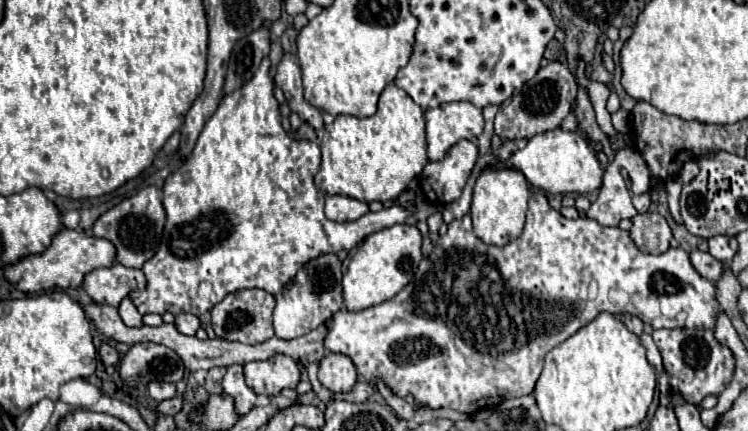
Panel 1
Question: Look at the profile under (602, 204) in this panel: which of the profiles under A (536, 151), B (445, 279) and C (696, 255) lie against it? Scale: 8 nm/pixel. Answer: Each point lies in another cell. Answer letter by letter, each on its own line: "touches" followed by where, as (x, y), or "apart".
A: touches (602, 180)
B: touches (601, 223)
C: apart

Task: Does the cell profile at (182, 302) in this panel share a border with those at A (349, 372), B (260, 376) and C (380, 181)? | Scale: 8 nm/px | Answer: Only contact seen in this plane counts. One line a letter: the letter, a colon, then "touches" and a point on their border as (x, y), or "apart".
A: apart
B: apart
C: touches (318, 168)

